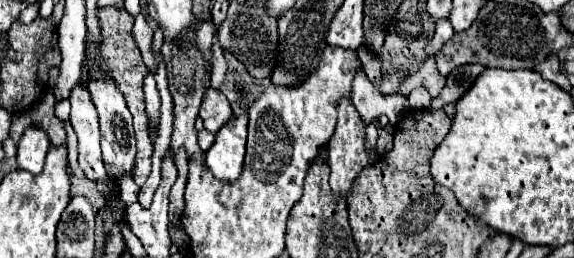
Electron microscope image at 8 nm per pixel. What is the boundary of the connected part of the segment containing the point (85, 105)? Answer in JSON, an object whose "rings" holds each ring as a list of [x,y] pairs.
{"rings":[[[77,85],[71,91],[71,125],[79,139],[79,165],[87,179],[99,181],[105,177],[99,147],[99,115],[91,103],[91,95],[85,87]]]}

